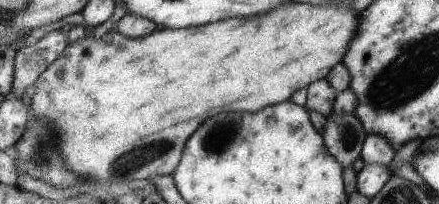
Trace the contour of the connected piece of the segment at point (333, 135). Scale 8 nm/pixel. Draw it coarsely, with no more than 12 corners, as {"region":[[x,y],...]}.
{"region":[[355,113],[329,115],[322,135],[347,168],[369,134]]}

